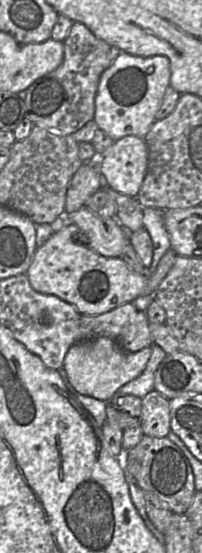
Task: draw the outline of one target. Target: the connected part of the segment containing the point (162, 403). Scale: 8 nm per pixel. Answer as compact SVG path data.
M153 389L142 398L139 420L143 435L166 437L171 431L169 400Z

